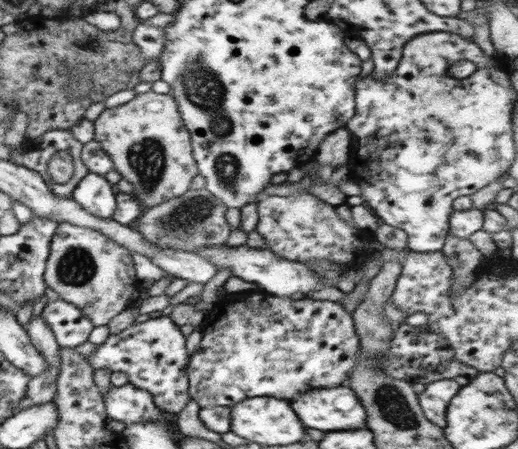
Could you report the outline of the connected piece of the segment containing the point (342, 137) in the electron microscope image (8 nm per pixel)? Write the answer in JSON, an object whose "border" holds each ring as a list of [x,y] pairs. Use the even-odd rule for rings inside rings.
{"border":[[[345,127],[335,130],[318,145],[314,160],[318,161],[320,165],[332,165],[337,169],[347,165],[352,139],[351,134]]]}

